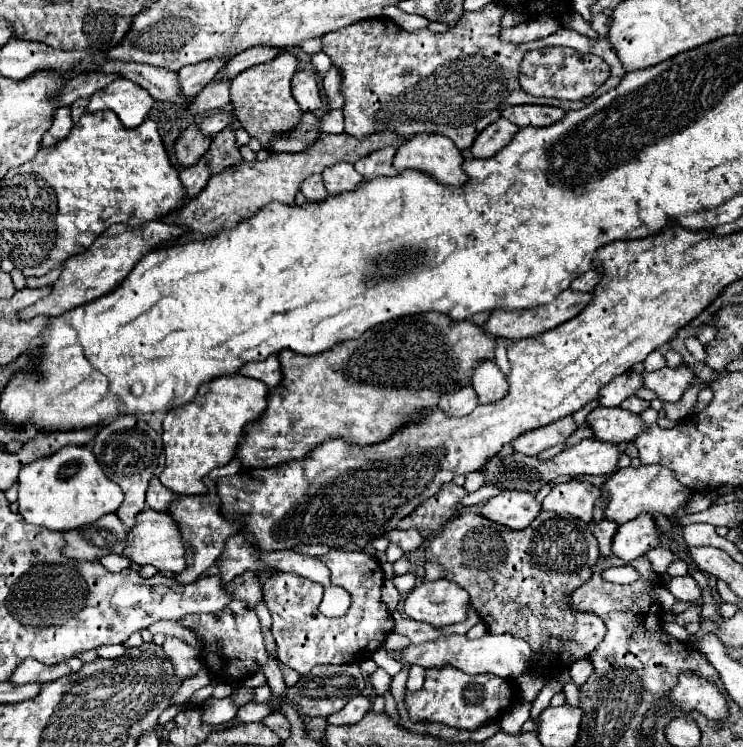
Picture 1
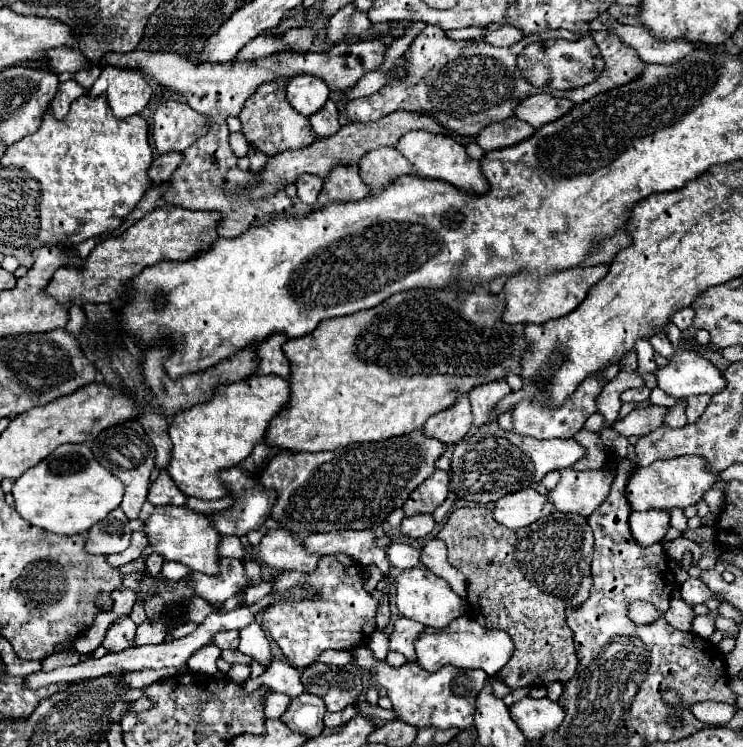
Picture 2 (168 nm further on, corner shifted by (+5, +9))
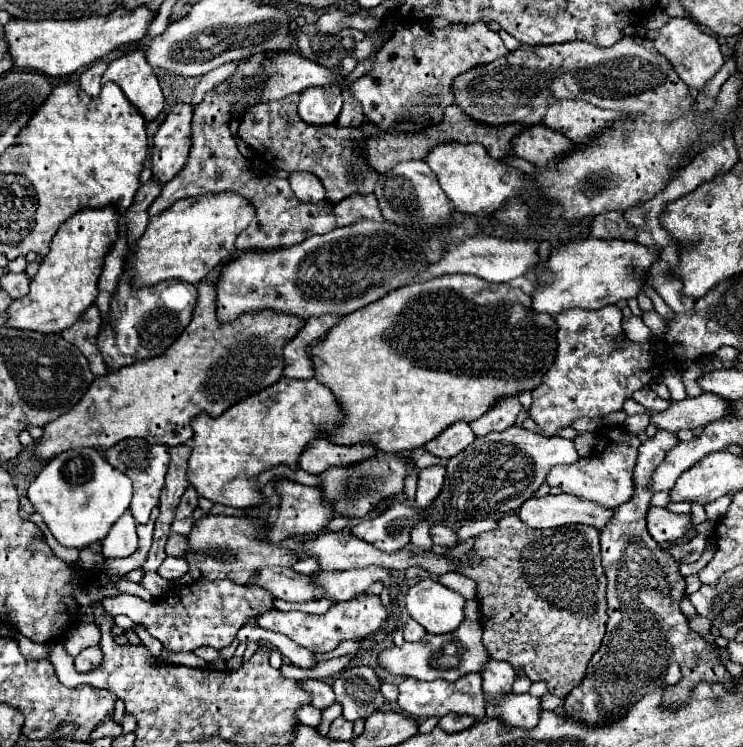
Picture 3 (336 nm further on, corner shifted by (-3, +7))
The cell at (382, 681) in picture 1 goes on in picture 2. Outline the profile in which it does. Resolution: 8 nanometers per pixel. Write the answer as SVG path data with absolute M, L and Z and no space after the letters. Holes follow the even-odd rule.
M359 648L353 650L357 664L363 670L369 670L377 682L379 688L387 692L387 696L393 702L393 712L399 716L399 720L415 726L415 728L425 728L425 726L435 726L441 730L447 728L469 728L473 726L473 714L475 714L475 700L477 694L481 692L487 676L481 670L461 670L453 666L441 668L441 672L429 674L423 668L417 668L417 664L407 662L401 668L391 668L387 662L379 662L373 658L369 648Z

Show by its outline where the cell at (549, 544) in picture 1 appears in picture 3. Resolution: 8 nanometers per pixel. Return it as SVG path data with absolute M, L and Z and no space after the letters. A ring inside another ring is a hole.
M509 514L509 516L503 516L499 518L497 522L499 526L495 530L489 530L489 532L483 532L479 536L475 536L475 546L473 546L473 554L477 554L481 558L481 562L463 562L457 566L457 572L459 574L465 574L467 578L475 580L477 582L477 600L479 600L479 606L481 606L481 626L483 626L483 644L487 646L489 654L497 660L507 660L515 674L517 676L527 676L531 682L535 680L543 680L547 686L549 686L549 692L559 696L559 698L565 698L571 688L575 688L583 676L585 676L585 668L587 668L587 662L589 658L593 656L593 652L597 650L597 646L601 644L601 638L605 634L605 622L607 622L607 614L605 614L605 608L607 608L607 602L605 602L605 584L607 584L607 578L603 574L603 568L601 568L601 554L599 554L599 530L593 528L593 526L585 526L585 524L569 524L569 526L559 526L559 528L547 528L547 530L535 530L535 528L527 528L519 522L519 518L515 514Z

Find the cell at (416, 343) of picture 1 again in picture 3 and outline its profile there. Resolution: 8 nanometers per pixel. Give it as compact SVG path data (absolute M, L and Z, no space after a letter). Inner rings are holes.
M445 274L445 276L431 278L427 282L417 282L417 284L409 284L405 288L393 290L385 298L373 302L371 306L365 306L341 318L339 324L335 324L335 328L331 328L323 340L309 346L315 378L323 386L329 386L329 390L333 390L333 396L337 398L345 414L343 424L339 424L337 428L321 436L337 444L371 444L371 446L377 446L379 452L405 452L405 450L425 446L429 440L433 440L453 422L457 420L471 422L477 416L483 416L491 408L491 404L495 404L495 400L499 400L503 394L517 394L521 390L533 390L535 386L539 386L541 376L551 368L557 352L555 332L557 332L555 320L549 314L535 314L531 310L531 296L525 294L521 288L511 288L509 284L493 284L469 274Z

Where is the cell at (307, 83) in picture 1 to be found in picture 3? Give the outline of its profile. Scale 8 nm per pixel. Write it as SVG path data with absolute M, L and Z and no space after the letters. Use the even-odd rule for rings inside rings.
M313 86L301 92L299 116L313 126L333 124L341 112L343 98L337 86Z

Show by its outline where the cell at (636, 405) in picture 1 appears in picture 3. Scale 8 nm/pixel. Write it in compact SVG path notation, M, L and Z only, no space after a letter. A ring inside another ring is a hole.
M641 388L641 390L637 390L637 394L633 394L631 398L633 398L635 402L643 404L645 408L649 408L651 412L663 412L663 410L671 404L669 400L659 398L651 388Z

